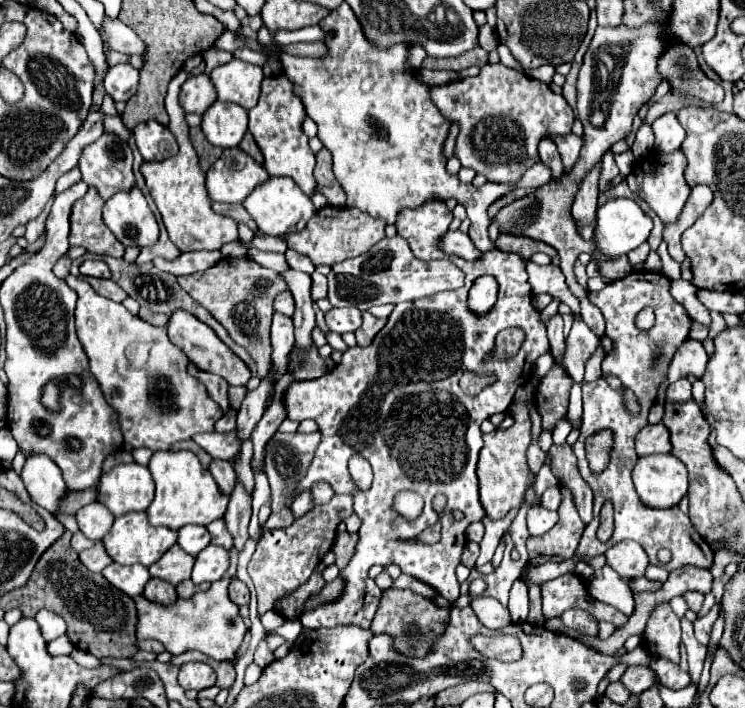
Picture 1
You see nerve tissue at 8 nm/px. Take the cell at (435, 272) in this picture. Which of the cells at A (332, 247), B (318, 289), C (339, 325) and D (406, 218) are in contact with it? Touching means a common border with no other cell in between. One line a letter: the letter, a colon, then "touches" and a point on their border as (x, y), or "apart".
A: touches (360, 254)
B: touches (328, 285)
C: touches (348, 306)
D: touches (414, 254)

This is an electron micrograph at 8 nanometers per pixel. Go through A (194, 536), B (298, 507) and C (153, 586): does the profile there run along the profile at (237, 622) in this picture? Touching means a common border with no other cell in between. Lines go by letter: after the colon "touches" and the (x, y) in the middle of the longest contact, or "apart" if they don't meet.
A: apart
B: apart
C: touches (158, 603)

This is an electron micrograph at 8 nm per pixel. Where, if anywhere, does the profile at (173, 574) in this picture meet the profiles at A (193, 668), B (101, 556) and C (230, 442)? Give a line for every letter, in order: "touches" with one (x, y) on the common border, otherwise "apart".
A: apart
B: apart
C: apart

